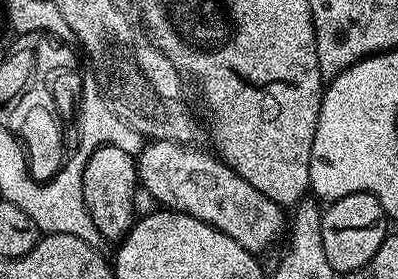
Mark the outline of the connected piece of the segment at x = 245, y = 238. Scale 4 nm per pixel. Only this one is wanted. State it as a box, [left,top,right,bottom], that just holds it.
[137,140,280,254]

